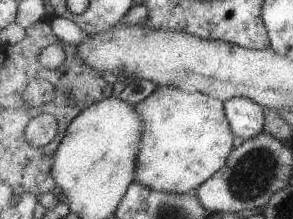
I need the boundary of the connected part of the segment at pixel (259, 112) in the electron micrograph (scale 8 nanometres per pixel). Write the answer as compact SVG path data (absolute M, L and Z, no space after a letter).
M245 96L231 98L225 104L238 138L241 136L247 141L265 130L267 111L263 104Z

